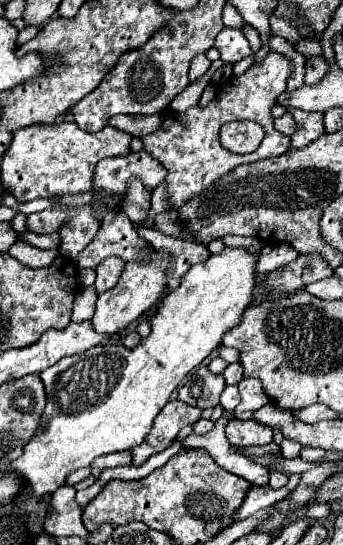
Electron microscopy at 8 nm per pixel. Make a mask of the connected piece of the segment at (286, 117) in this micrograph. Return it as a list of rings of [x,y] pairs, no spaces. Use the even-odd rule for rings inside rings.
[[[286,111],[282,117],[274,119],[274,127],[276,127],[282,135],[292,135],[292,133],[294,133],[294,119],[292,119],[292,115]]]

